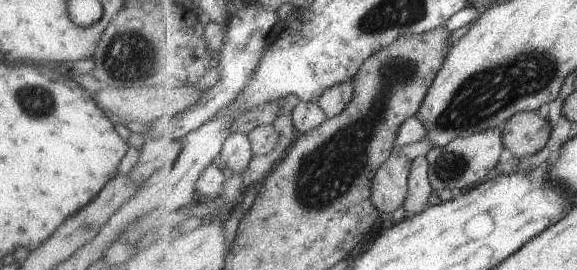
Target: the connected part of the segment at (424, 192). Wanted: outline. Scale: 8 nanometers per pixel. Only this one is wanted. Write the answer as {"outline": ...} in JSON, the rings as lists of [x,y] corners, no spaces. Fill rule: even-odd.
{"outline":[[[418,156],[413,161],[409,177],[409,192],[403,203],[406,214],[414,216],[426,209],[433,200],[433,187],[429,177],[429,161],[427,156]]]}

